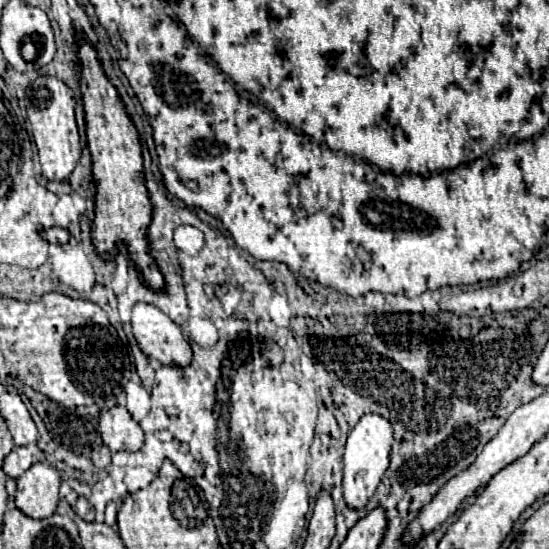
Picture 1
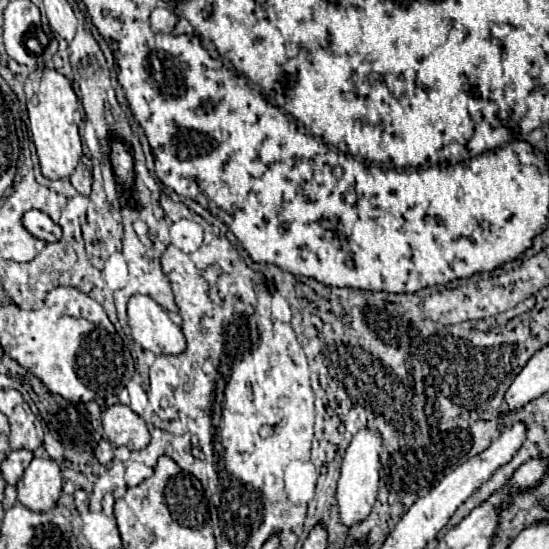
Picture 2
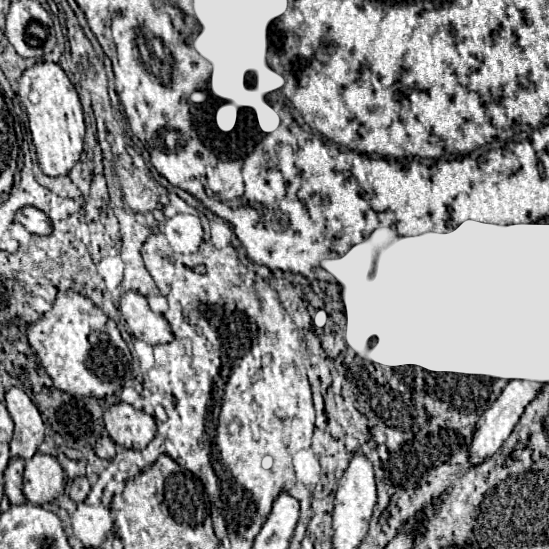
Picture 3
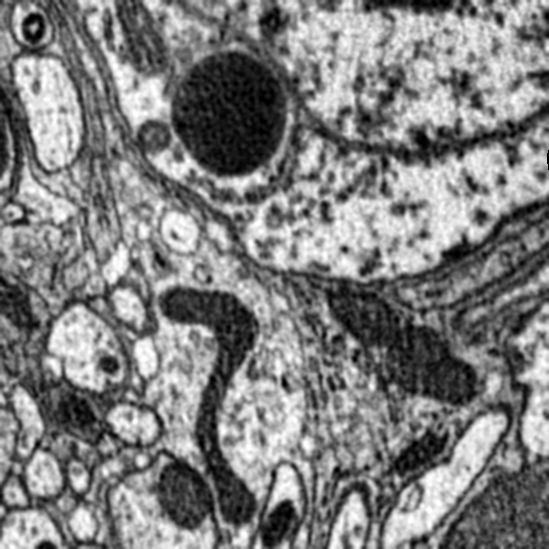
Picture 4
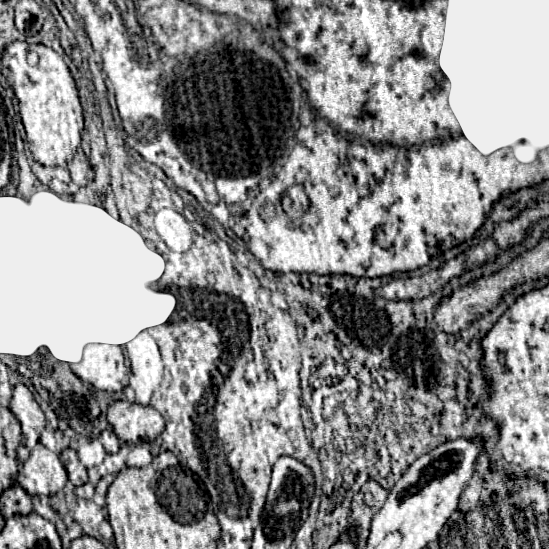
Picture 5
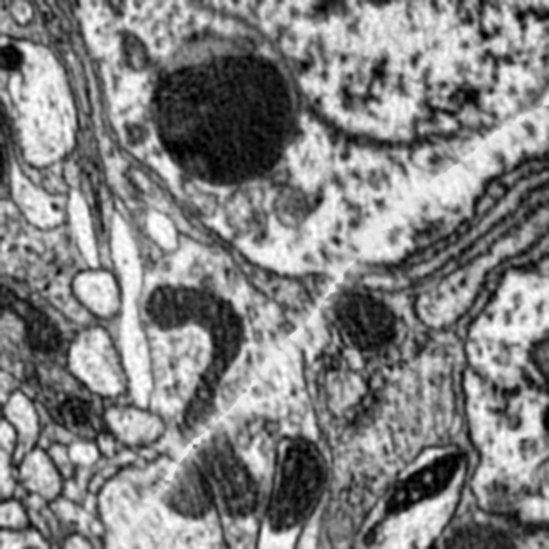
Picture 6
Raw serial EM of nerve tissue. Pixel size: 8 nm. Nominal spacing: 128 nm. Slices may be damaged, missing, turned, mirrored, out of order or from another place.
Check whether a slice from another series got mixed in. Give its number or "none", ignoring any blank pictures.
none

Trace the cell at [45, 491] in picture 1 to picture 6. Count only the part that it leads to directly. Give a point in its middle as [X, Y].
[38, 474]

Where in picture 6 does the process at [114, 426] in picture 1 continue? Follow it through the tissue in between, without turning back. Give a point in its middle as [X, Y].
[128, 424]

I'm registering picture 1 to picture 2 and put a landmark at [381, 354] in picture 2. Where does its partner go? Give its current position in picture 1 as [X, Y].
[381, 354]

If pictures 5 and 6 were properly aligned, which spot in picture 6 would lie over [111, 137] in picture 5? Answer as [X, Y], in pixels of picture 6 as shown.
[106, 142]

